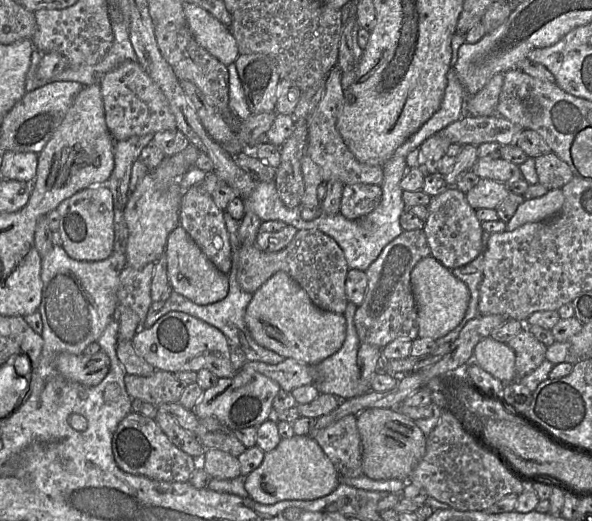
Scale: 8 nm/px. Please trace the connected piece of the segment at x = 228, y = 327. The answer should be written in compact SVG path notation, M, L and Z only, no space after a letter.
M225 212L224 214L226 226L230 235L230 243L232 249L232 267L230 272L228 273L229 279L229 292L226 298L223 300L209 304L209 305L198 305L186 297L173 292L171 297L163 302L153 303L151 308L147 314L147 317L144 322L140 323L136 329L136 332L142 332L145 329L149 329L154 325L154 323L169 312L182 312L189 314L197 319L200 319L222 331L229 340L229 344L231 347L238 347L238 340L240 340L244 345L244 335L248 339L250 338L253 343L257 343L253 337L251 336L248 327L245 323L245 313L248 305L252 300L253 294L248 293L243 290L241 285L237 280L237 269L239 264L239 250L240 250L240 241L239 241L239 226L240 221L234 219L230 214Z

